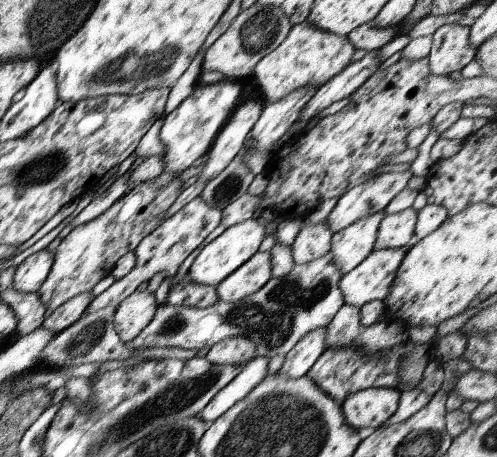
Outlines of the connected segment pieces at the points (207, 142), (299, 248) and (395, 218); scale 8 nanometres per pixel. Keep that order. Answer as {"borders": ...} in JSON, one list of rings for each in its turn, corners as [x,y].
{"borders":[[[[226,78],[215,84],[198,84],[179,108],[164,117],[160,132],[160,140],[166,147],[164,155],[161,155],[164,160],[164,172],[181,174],[194,166],[198,158],[210,152],[216,134],[228,124],[228,120],[242,100],[241,82]]],[[[324,220],[319,224],[302,225],[291,246],[293,264],[308,264],[308,262],[326,256],[331,248],[332,236]]],[[[414,208],[402,210],[398,214],[387,214],[378,226],[374,250],[402,248],[413,243],[417,219]]]]}

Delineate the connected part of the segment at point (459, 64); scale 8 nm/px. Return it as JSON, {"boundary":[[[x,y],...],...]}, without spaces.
{"boundary":[[[444,25],[432,34],[433,46],[429,54],[429,69],[436,76],[448,76],[462,71],[477,54],[470,46],[472,30],[458,25]]]}

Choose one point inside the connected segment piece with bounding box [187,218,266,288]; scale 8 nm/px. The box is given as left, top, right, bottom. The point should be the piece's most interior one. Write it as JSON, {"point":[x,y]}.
{"point":[235,246]}

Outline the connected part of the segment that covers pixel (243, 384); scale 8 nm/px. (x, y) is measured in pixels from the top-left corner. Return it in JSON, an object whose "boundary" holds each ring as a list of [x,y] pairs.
{"boundary":[[[256,355],[255,358],[244,365],[242,372],[230,384],[224,386],[208,402],[199,417],[204,422],[214,423],[224,412],[228,412],[236,402],[244,400],[268,374],[270,374],[270,358]]]}

